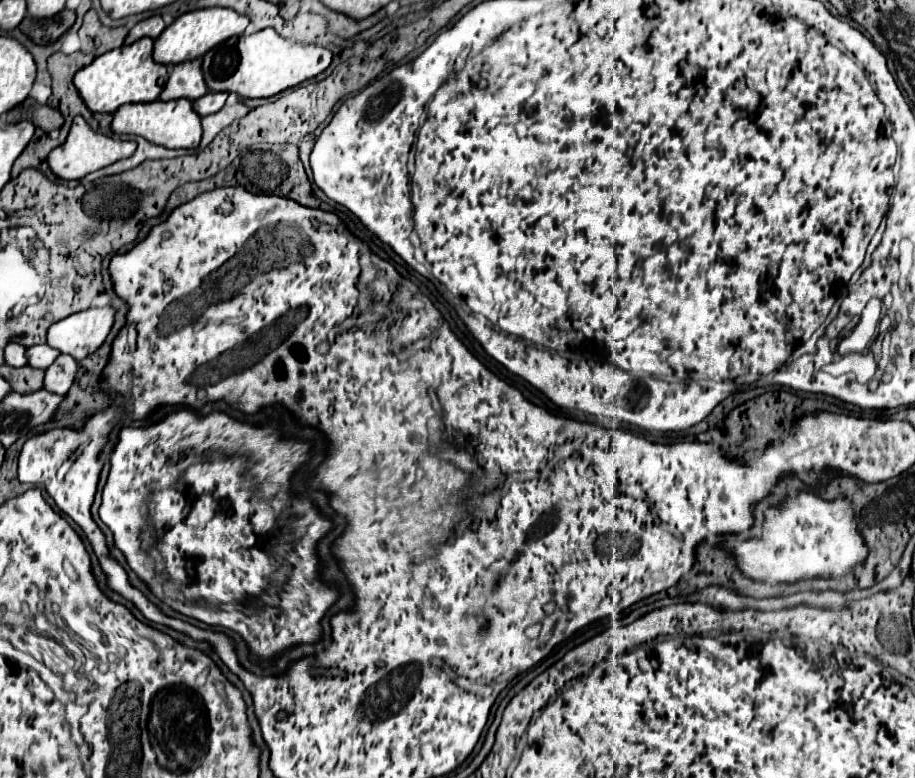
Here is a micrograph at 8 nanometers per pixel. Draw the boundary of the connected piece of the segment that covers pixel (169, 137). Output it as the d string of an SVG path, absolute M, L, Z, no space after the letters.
M187 98L179 100L155 100L147 104L127 104L113 114L113 132L143 136L149 142L167 148L197 148L201 142L201 116L193 110L193 102Z

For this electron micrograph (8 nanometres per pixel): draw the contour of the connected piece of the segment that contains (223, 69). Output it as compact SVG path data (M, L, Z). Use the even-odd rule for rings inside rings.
M273 28L251 36L233 36L203 56L203 76L211 92L237 92L243 98L269 98L315 78L331 64L331 50L319 44L297 44Z

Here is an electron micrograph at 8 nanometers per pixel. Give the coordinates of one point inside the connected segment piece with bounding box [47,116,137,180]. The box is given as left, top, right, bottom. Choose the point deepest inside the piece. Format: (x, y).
(84, 151)

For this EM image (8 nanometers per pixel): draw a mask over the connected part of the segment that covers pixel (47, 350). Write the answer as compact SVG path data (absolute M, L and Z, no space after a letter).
M39 344L39 346L27 348L29 366L41 368L41 370L47 370L47 368L55 362L55 358L57 358L59 354L61 354L61 352L55 352L55 348L51 348L49 344Z

